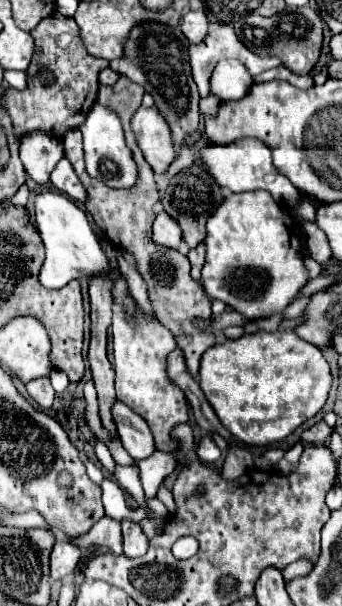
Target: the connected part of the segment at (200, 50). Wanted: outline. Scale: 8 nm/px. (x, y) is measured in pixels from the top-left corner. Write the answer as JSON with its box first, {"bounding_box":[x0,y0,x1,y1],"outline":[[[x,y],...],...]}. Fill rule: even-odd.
{"bounding_box":[190,25,282,97],"outline":[[[212,25],[208,35],[200,43],[190,45],[192,77],[200,97],[208,95],[210,73],[214,65],[224,57],[240,59],[250,69],[252,75],[258,75],[270,67],[282,65],[278,57],[260,57],[260,55],[254,55],[250,49],[246,49],[230,25]]]}

